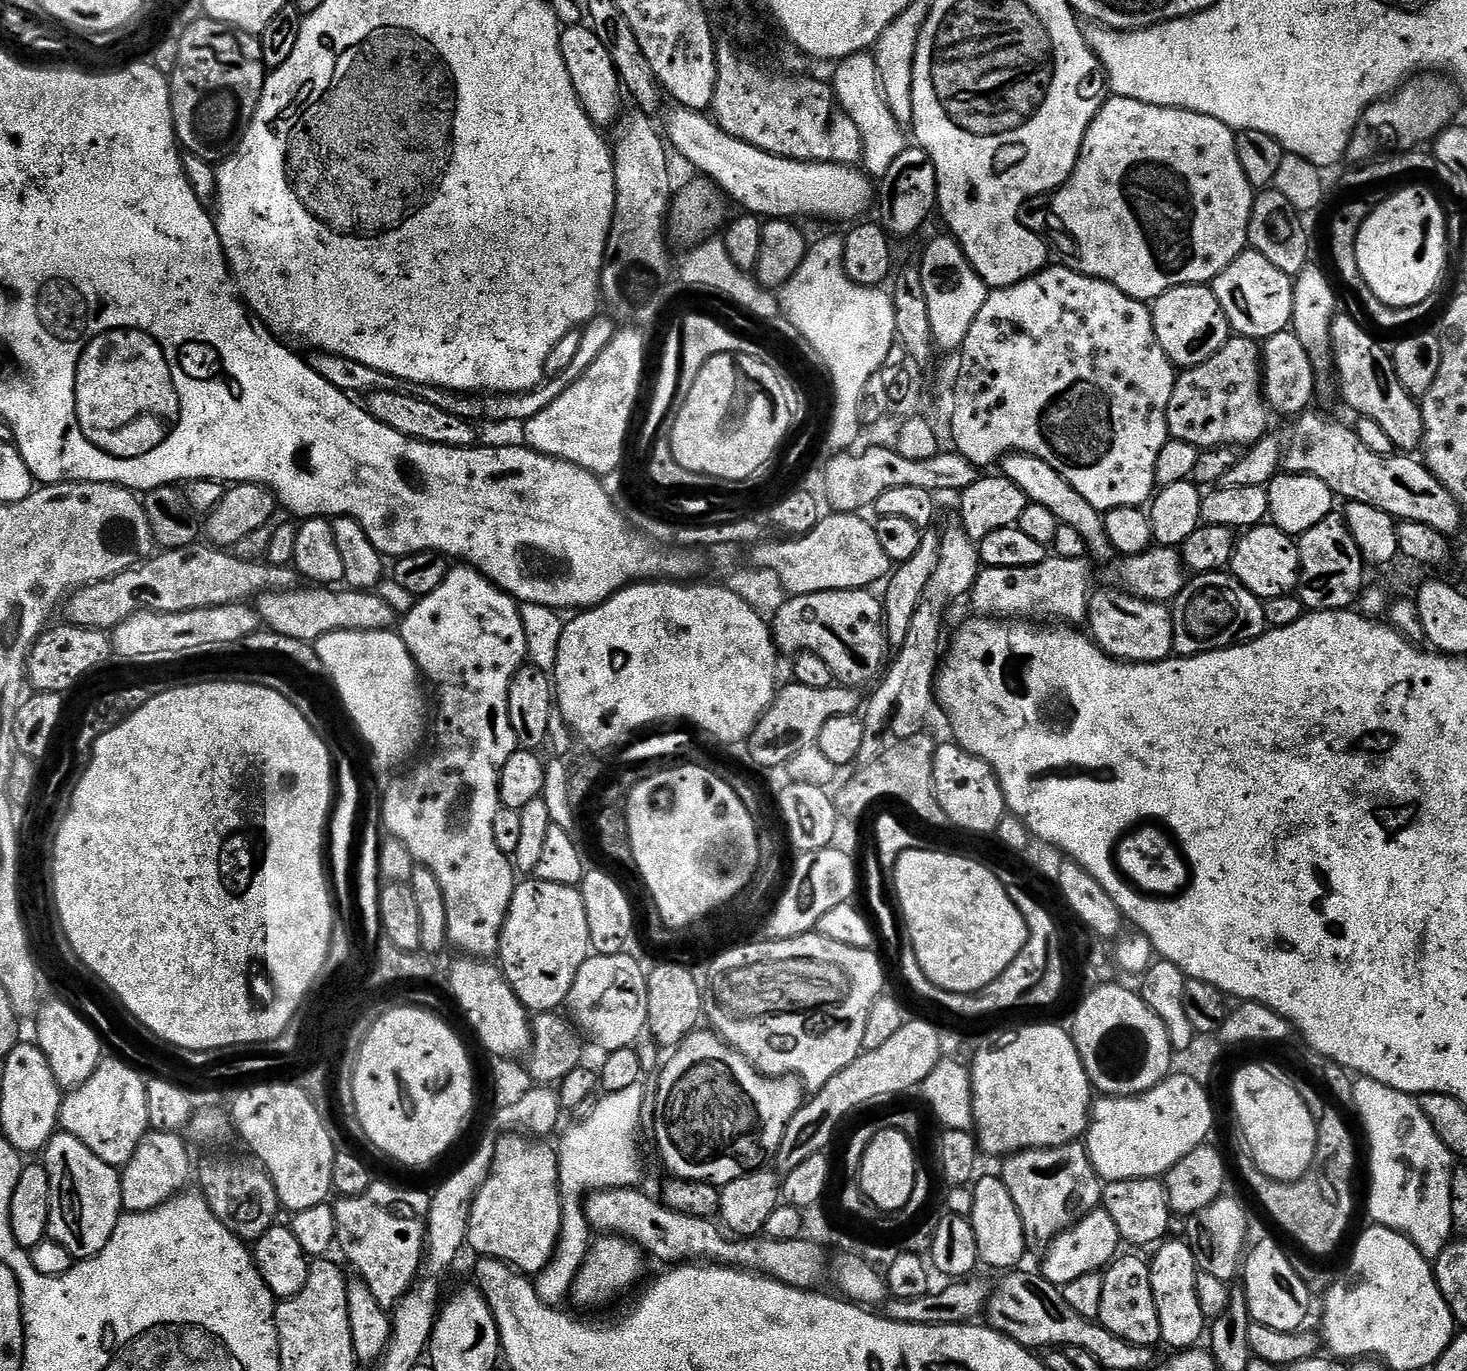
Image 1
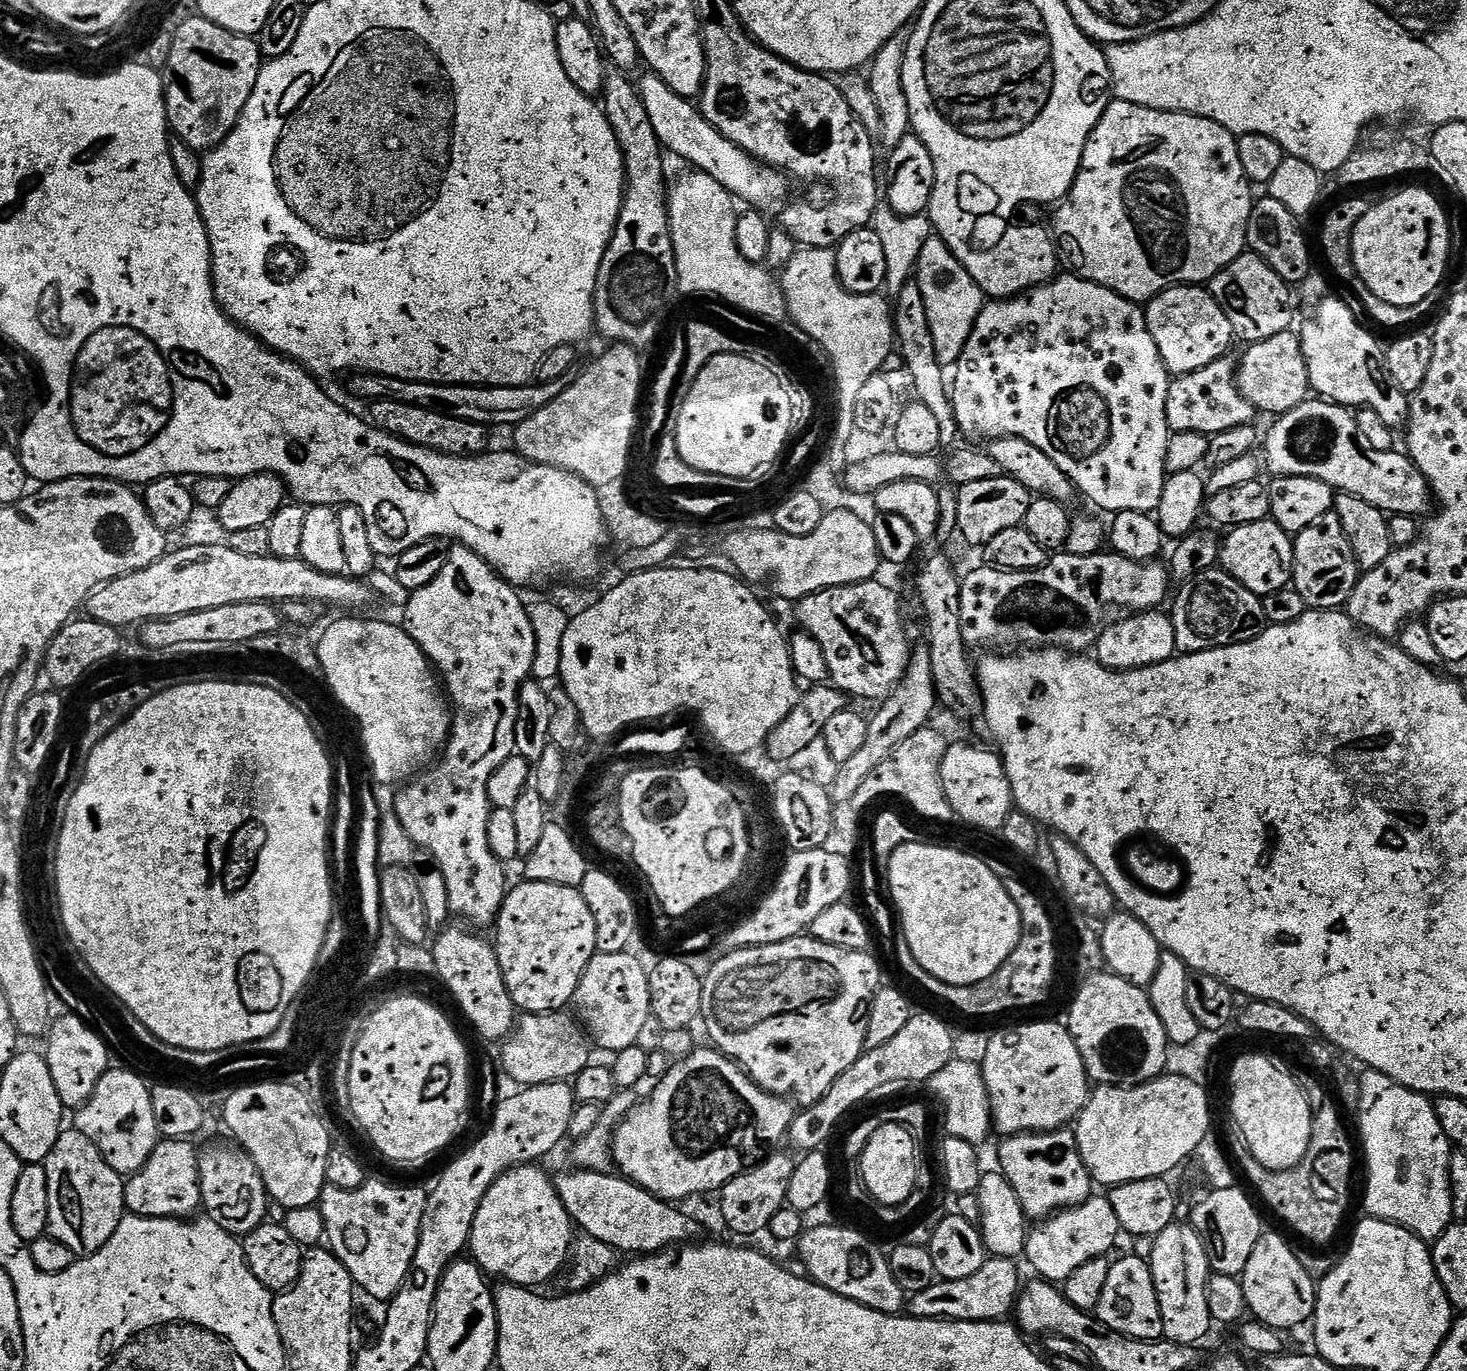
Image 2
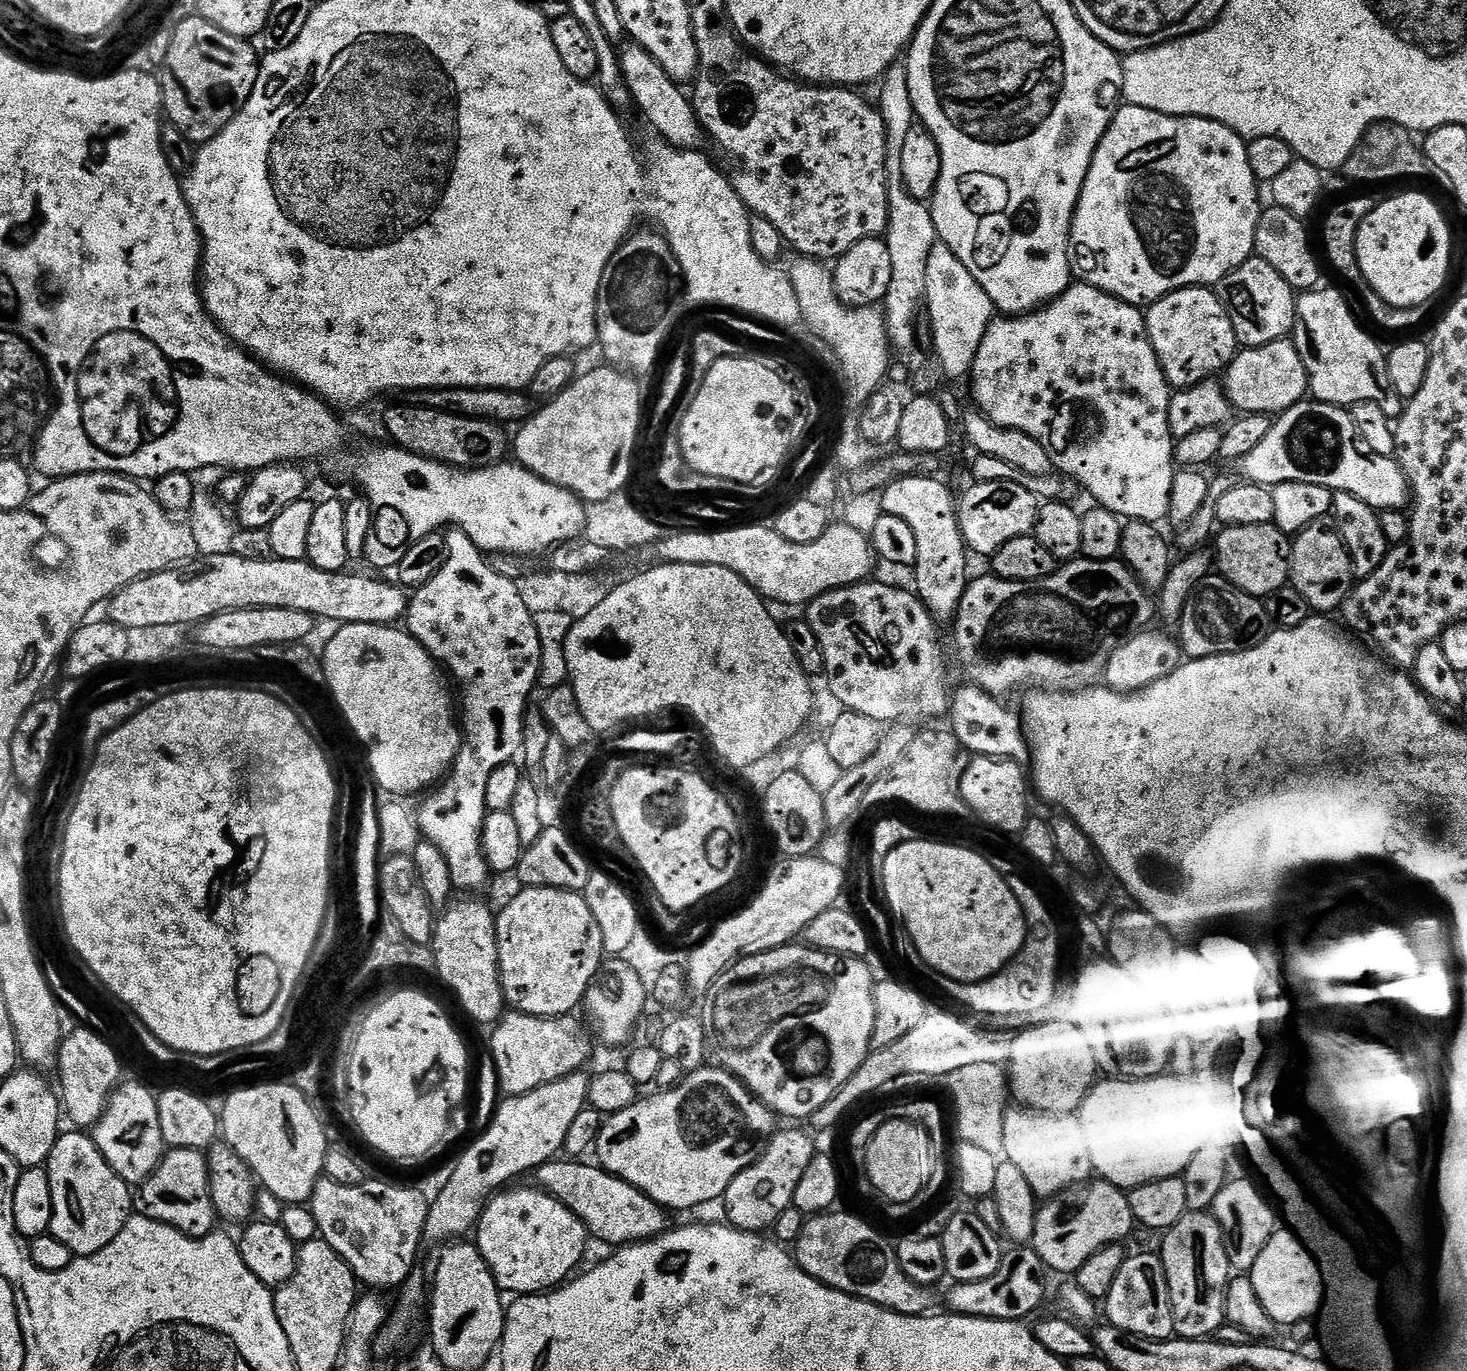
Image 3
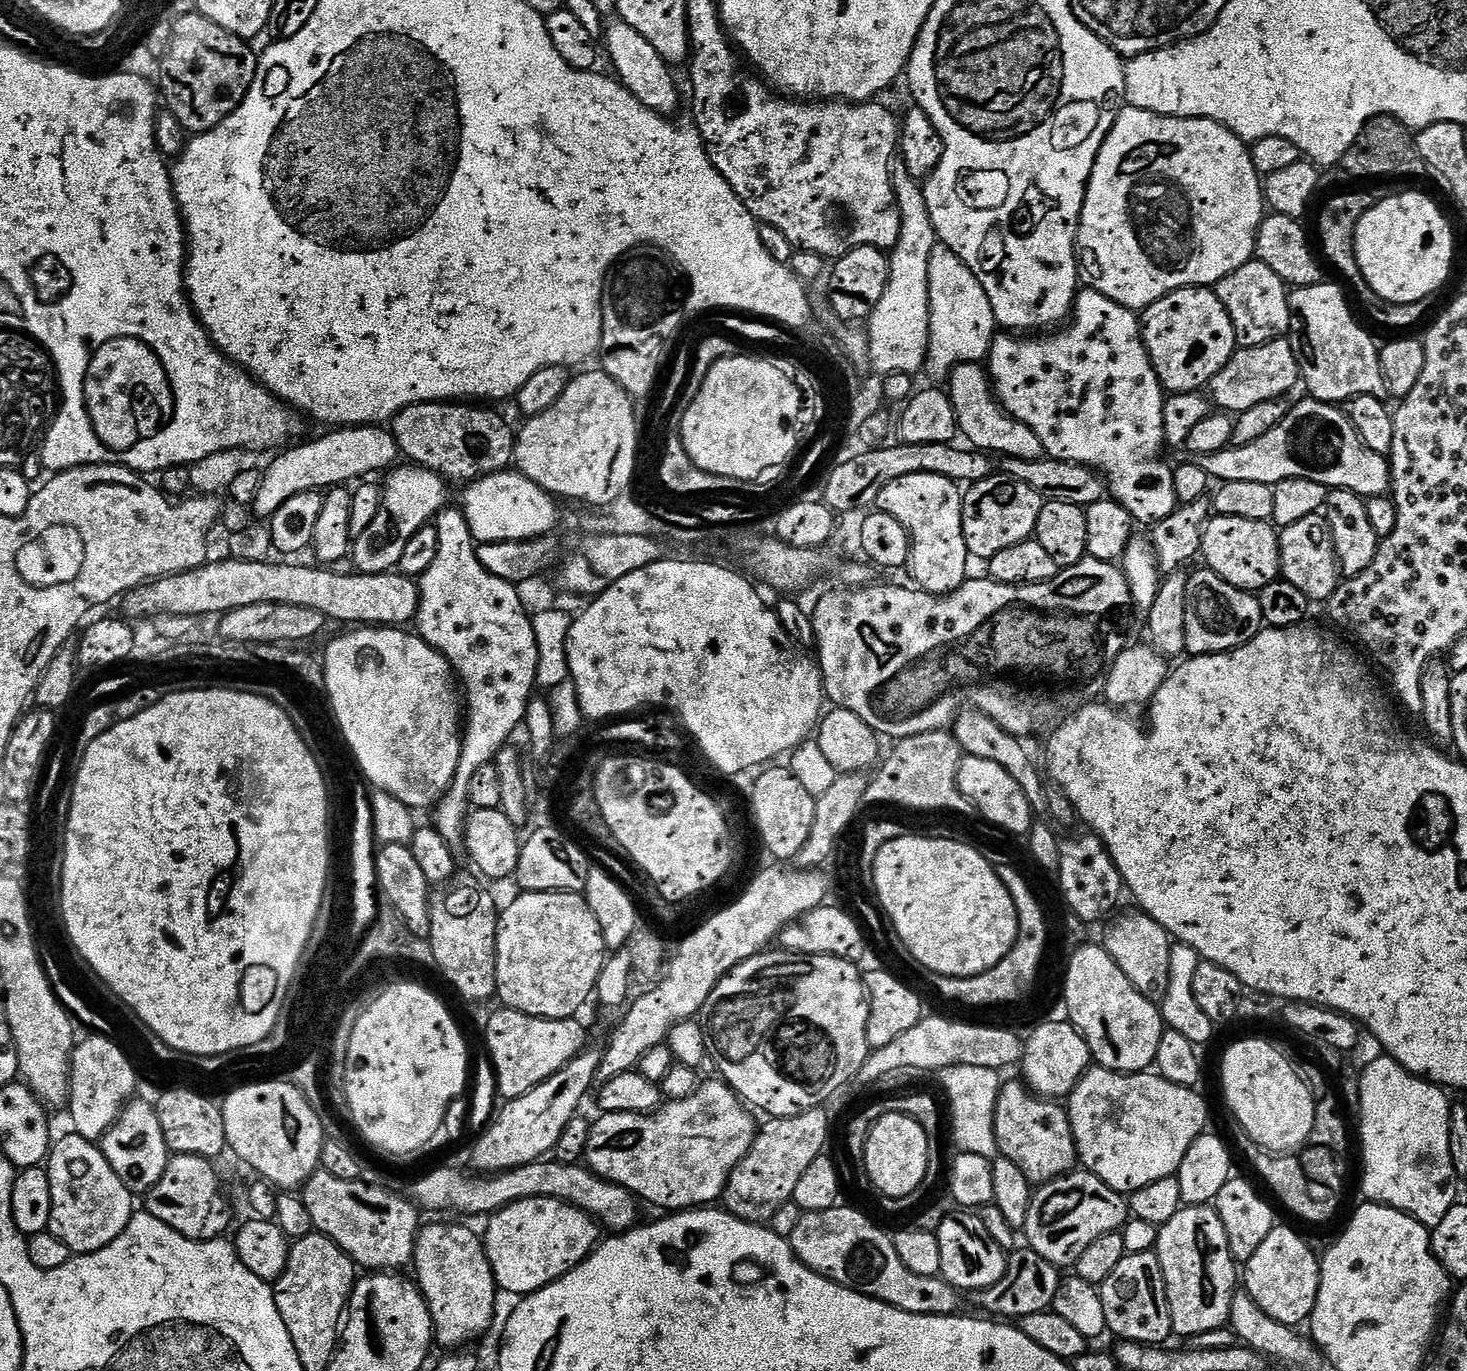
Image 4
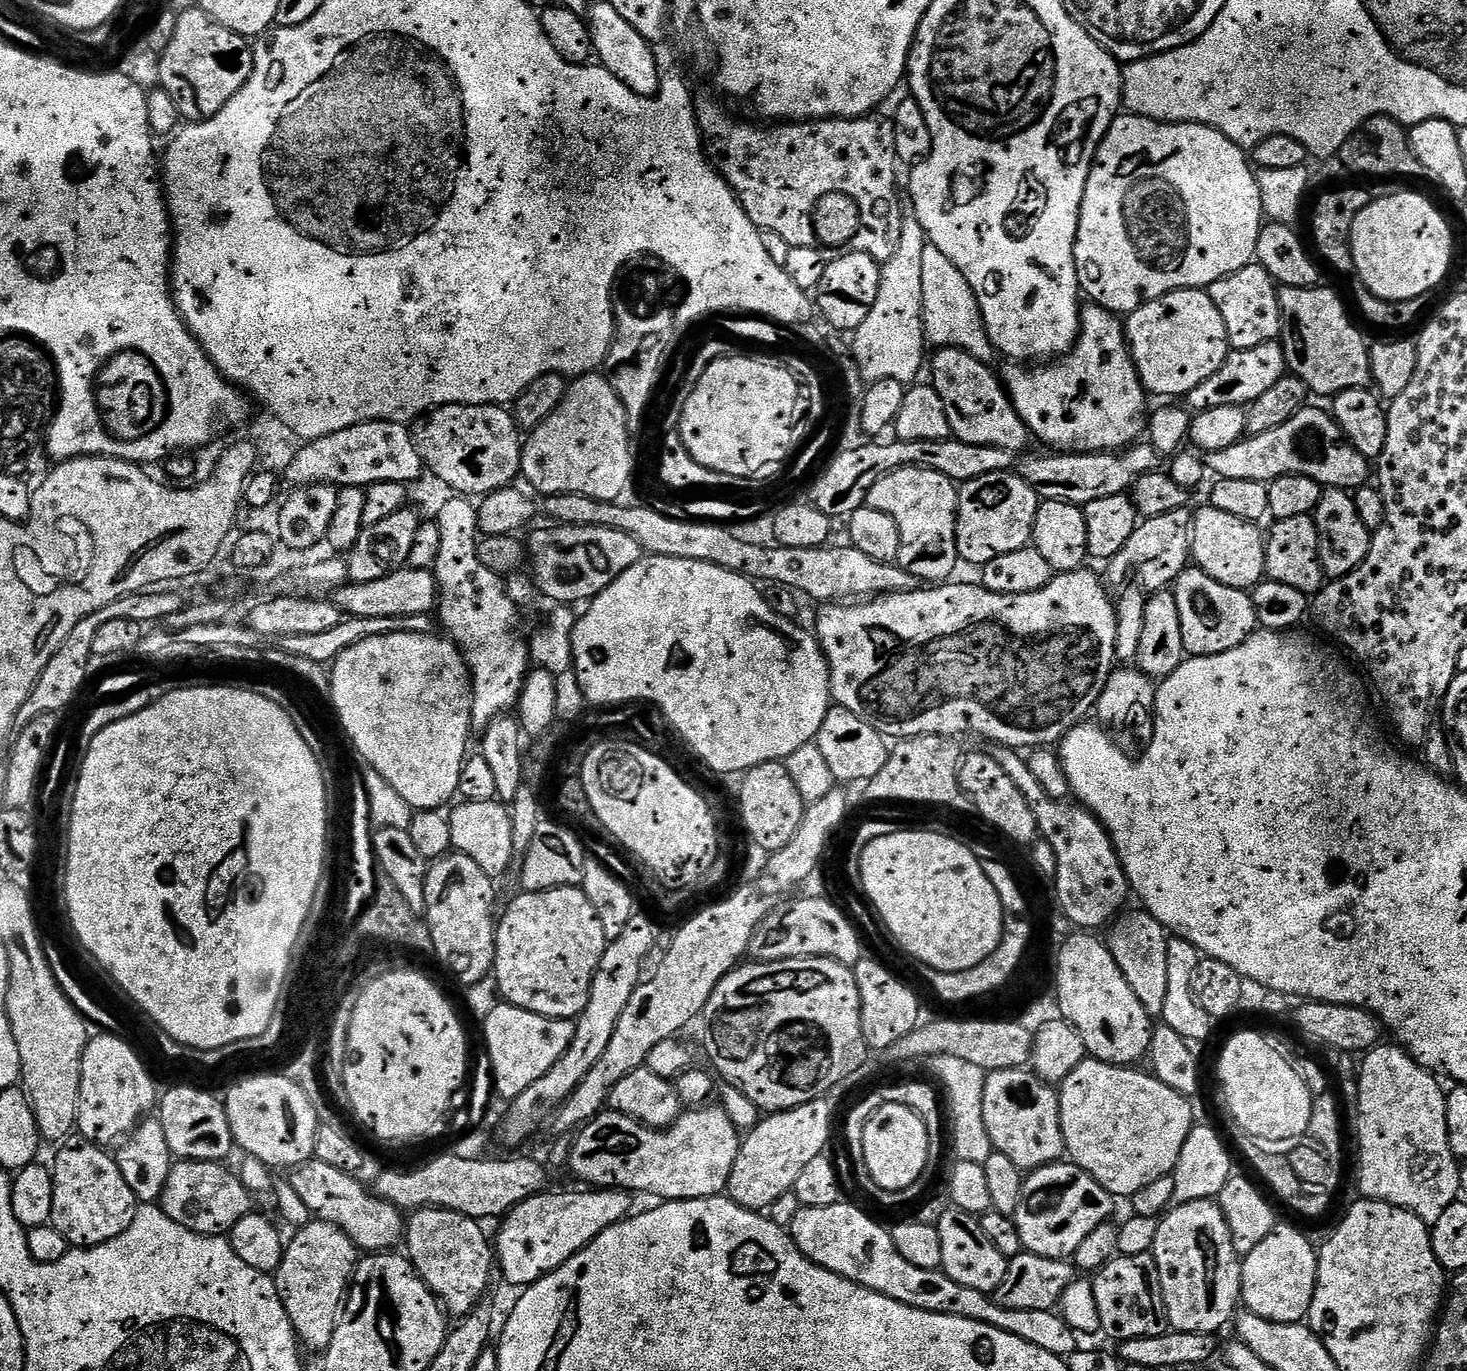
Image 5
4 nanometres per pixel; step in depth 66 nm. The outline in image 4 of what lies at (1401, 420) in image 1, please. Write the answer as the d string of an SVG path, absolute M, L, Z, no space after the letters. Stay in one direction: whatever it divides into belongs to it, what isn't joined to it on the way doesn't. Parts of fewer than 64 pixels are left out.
M1328 283L1292 288L1288 294L1292 311L1290 339L1303 387L1308 387L1307 395L1311 399L1321 400L1323 404L1340 406L1355 396L1384 400L1388 387L1382 378L1380 348L1372 341L1371 334L1352 317L1352 308L1344 297L1345 289Z

